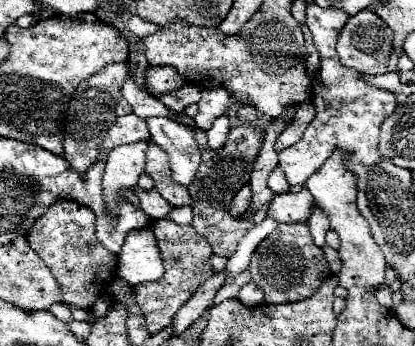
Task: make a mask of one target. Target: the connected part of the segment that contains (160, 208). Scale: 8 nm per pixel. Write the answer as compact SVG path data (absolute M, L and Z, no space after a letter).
M136 188L134 192L136 192L136 196L140 198L140 208L142 208L150 218L168 218L170 212L174 210L174 206L168 204L156 190L144 192L144 190Z

